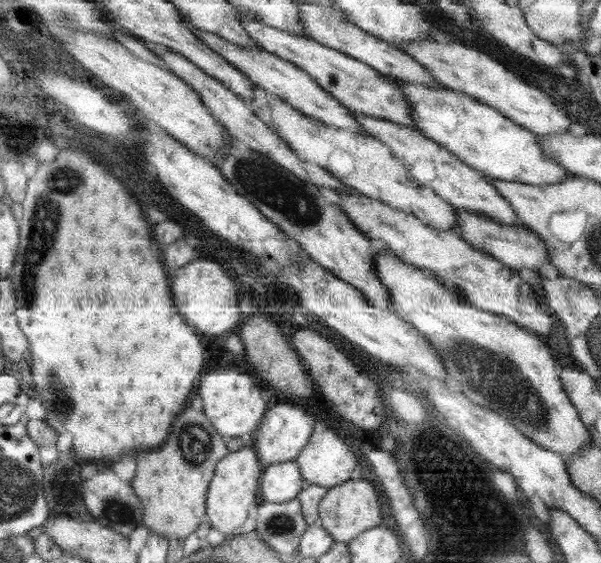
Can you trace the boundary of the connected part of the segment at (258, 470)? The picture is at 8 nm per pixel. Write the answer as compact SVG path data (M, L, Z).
M253 444L244 449L233 449L224 459L221 459L208 492L206 522L226 537L236 534L246 523L248 507L256 503L264 472L261 458L258 457L257 449Z

